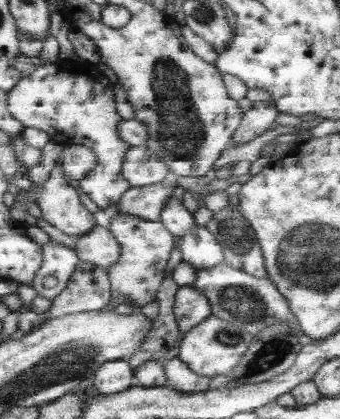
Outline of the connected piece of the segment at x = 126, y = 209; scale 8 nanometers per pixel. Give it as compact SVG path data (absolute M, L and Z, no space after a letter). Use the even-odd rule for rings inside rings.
M170 172L169 175L158 184L150 186L131 186L119 201L119 212L133 214L144 220L158 222L164 210L166 201L182 190L179 177Z

